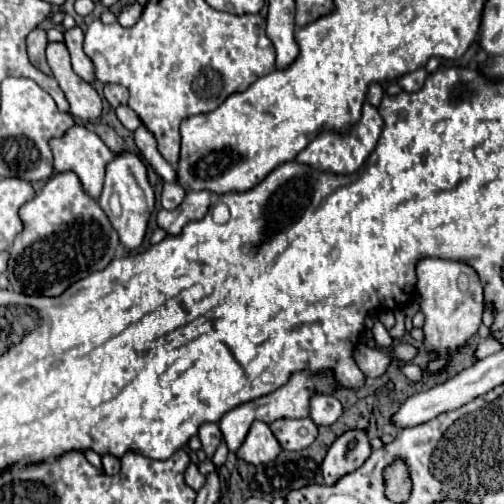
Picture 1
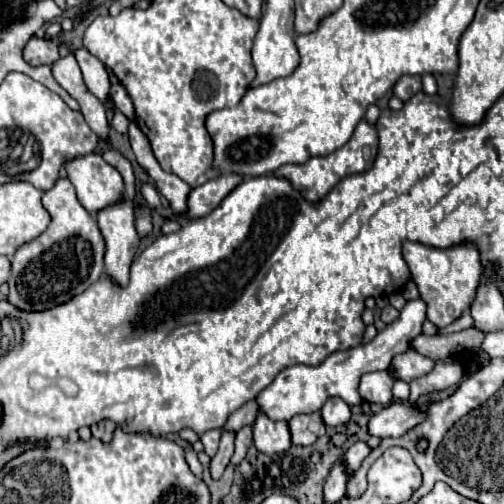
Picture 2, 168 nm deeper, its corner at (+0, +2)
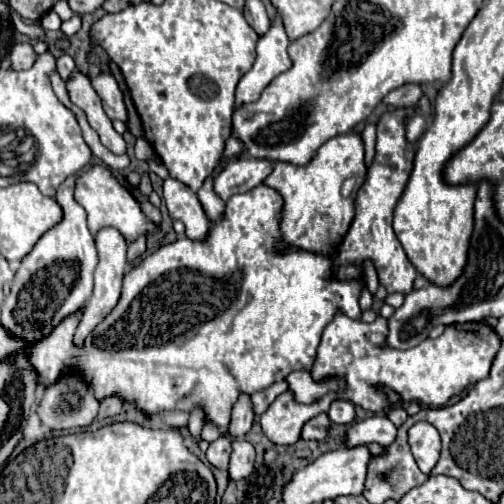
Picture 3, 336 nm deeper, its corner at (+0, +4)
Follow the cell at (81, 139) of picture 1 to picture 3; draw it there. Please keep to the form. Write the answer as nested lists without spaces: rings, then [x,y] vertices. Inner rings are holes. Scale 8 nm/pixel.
[[[94,166],[88,172],[78,176],[78,184],[76,184],[76,192],[74,192],[74,200],[86,210],[88,214],[88,228],[92,232],[92,236],[96,236],[96,232],[100,232],[102,228],[116,228],[124,240],[128,244],[132,244],[134,240],[142,238],[142,236],[152,236],[158,232],[158,226],[142,212],[140,204],[134,200],[134,196],[118,184],[118,180],[114,178],[114,174],[104,168],[104,166]]]

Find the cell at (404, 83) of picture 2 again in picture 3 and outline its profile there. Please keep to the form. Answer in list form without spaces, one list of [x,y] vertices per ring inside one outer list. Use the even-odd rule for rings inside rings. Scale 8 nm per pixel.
[[[404,84],[396,90],[392,90],[386,98],[384,98],[384,104],[388,106],[394,106],[394,108],[408,108],[408,106],[414,106],[422,96],[422,90],[420,86],[416,84]]]

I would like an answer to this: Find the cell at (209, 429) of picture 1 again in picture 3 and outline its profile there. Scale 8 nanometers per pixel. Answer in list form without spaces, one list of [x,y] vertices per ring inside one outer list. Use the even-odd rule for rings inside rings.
[[[220,436],[218,440],[214,440],[210,444],[210,448],[206,450],[206,458],[212,466],[216,466],[218,470],[228,470],[228,462],[230,462],[230,452],[232,452],[232,442],[226,436]]]

